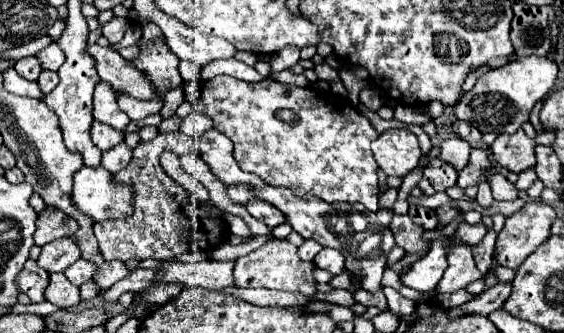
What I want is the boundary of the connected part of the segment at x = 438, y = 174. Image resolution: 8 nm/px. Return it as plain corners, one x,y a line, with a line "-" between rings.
435,158
427,164
427,168
423,170
423,178
417,184
425,196
431,196
435,192
443,192
451,186
457,184
457,170
455,166
451,166
449,162

